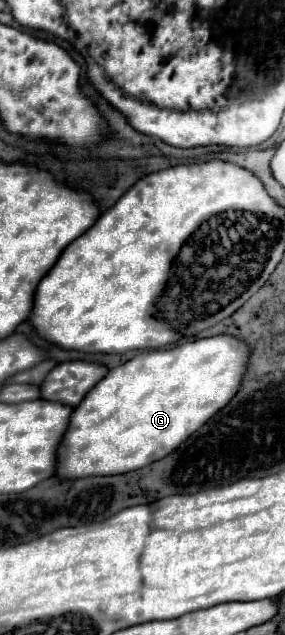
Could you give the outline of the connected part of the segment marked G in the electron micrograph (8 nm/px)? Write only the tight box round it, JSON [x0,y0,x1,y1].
[58,335,246,479]

